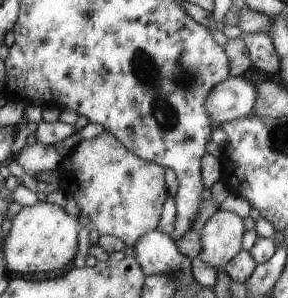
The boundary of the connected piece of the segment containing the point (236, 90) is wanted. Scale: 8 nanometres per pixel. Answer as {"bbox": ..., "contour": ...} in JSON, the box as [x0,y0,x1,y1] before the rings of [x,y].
{"bbox":[207,75,258,123],"contour":[[[231,75],[209,93],[207,113],[215,123],[227,122],[251,115],[258,99],[258,89],[243,76]]]}

